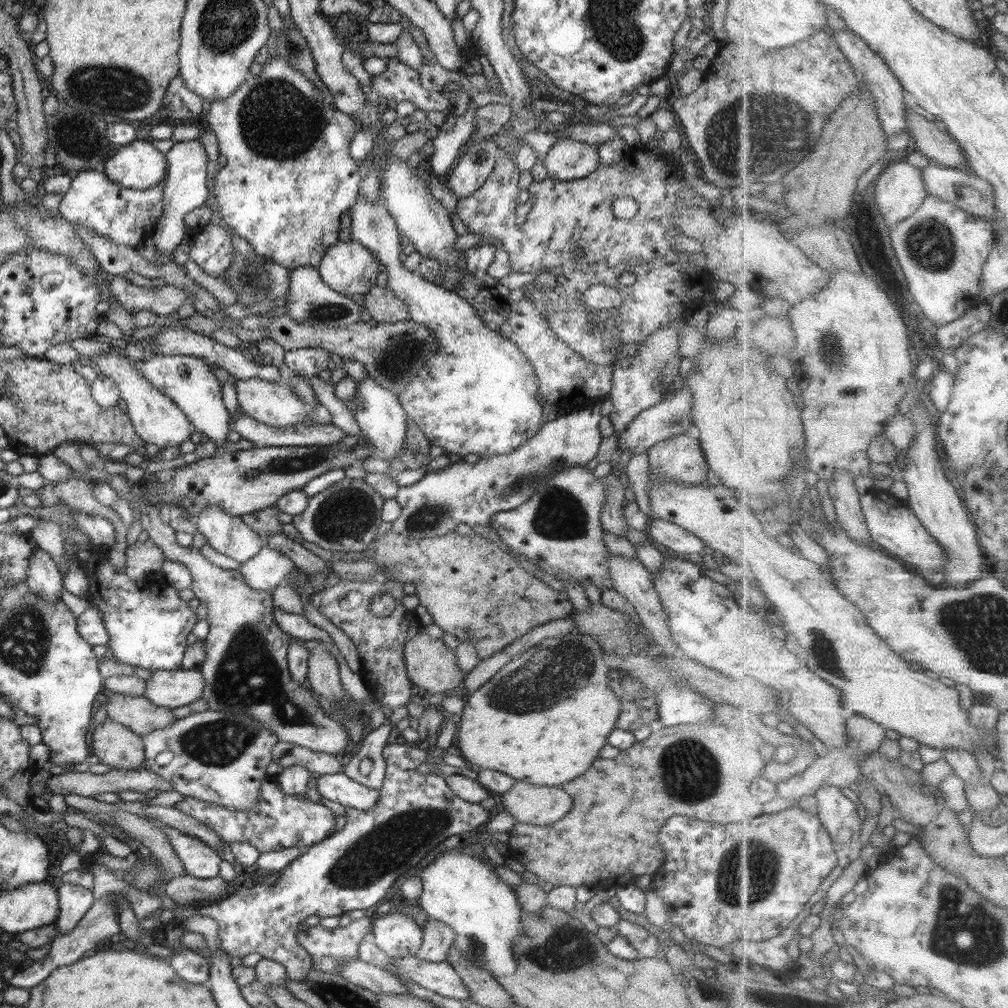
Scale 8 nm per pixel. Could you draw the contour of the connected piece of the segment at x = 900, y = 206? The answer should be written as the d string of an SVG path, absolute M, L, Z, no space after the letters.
M906 160L890 163L876 188L876 201L890 228L914 216L930 197L924 168L916 168Z

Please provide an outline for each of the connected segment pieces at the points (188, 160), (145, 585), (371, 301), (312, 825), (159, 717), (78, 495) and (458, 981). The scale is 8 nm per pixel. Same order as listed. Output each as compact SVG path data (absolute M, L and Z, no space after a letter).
M199 139L175 143L166 152L165 158L168 168L166 185L164 185L164 191L162 191L164 192L164 206L162 215L157 220L155 230L149 236L153 240L157 250L160 251L158 260L154 263L155 265L173 261L173 252L184 241L184 237L186 237L188 231L184 217L195 208L200 208L200 206L206 204L208 196L212 195L212 191L208 189L206 181L209 158L205 152L204 145Z
M93 546L90 558L81 562L81 565L90 586L88 603L102 613L102 621L109 635L108 648L112 651L114 659L123 665L152 671L171 671L181 668L189 646L188 635L192 633L198 621L194 614L195 603L182 600L179 590L172 588L161 577L149 575L140 580L132 580L124 568L116 570L114 564L110 562L109 549L106 546Z
M372 286L364 294L364 306L374 321L397 323L409 319L408 305L387 286Z
M268 775L263 779L259 802L251 810L224 808L219 804L204 802L192 797L185 797L177 803L180 812L207 824L226 842L249 842L261 853L282 850L283 848L311 847L319 844L337 830L342 820L323 804L312 802L305 794L284 794L277 785L277 775Z
M114 692L106 694L107 718L126 726L140 737L176 723L176 716L172 716L171 709L158 706L146 697L126 696Z
M85 477L79 479L68 479L60 483L47 483L37 491L41 506L47 508L52 504L63 502L70 508L81 510L86 514L94 516L108 516L116 514L116 511L105 504L102 504L93 493L94 482Z
M417 956L393 958L388 972L394 976L408 977L413 983L433 990L446 998L469 1000L470 990L463 983L463 978L448 962L428 962Z

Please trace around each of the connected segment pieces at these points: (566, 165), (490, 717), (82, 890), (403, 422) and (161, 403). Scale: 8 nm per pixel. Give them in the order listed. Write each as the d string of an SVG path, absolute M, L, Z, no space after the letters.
M561 139L552 146L543 163L549 178L572 181L589 176L601 162L597 146Z
M576 629L569 634L556 636L542 640L529 650L526 650L521 656L510 660L502 669L500 669L492 678L477 688L470 696L465 699L465 705L462 710L462 716L457 718L458 748L461 756L464 756L469 765L474 764L478 768L488 768L496 770L511 776L515 781L526 782L534 786L558 787L564 783L576 780L580 775L588 770L588 767L598 758L600 749L608 744L610 734L617 728L616 721L620 714L620 699L609 686L608 672L610 666L606 664L605 654L600 648L598 642L594 641L589 635L582 635Z
M60 883L57 891L59 894L59 913L56 926L58 934L61 935L73 930L86 911L93 905L95 898L90 889L72 883Z
M369 374L358 382L353 415L364 438L367 438L374 448L371 453L372 457L378 457L389 462L400 449L405 448L404 440L408 418L406 411L402 408L396 394L380 386L378 382L374 382Z
M120 342L115 343L115 349L112 346L106 354L94 355L91 368L93 372L113 380L116 384L122 400L126 402L127 415L134 425L136 434L145 443L156 444L161 450L169 446L180 446L182 442L190 440L190 433L194 430L186 414L176 406L171 398L152 386L148 379L133 367L133 360L120 353L122 345Z

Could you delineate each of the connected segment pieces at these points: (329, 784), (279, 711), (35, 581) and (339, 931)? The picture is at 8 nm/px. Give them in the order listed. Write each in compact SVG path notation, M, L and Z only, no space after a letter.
M328 773L315 779L313 786L324 798L342 804L345 808L369 809L379 796L378 789L362 786L346 773Z
M134 496L132 504L140 512L142 528L148 532L149 538L156 543L156 546L163 550L167 560L184 564L191 572L190 587L196 596L195 603L204 603L208 610L205 620L210 626L210 633L202 640L205 660L198 667L205 680L204 692L200 699L207 702L210 710L233 712L232 714L245 712L244 714L260 722L266 730L276 734L280 742L293 742L316 752L332 755L346 754L349 757L353 752L353 743L345 728L340 726L340 722L334 720L332 716L326 714L318 702L319 696L314 694L308 685L298 684L288 670L286 656L290 644L289 634L282 632L274 620L273 592L258 592L254 588L248 588L248 584L244 584L243 574L238 570L214 565L193 546L182 547L182 544L176 541L175 530L162 521L158 505L151 503L146 496L142 498Z
M36 547L30 559L26 577L30 592L44 602L56 603L62 601L64 576L59 569L49 552Z
M364 915L346 927L326 930L318 924L298 931L297 943L312 957L312 967L319 971L339 973L342 963L358 959L359 944L371 930L371 920Z

